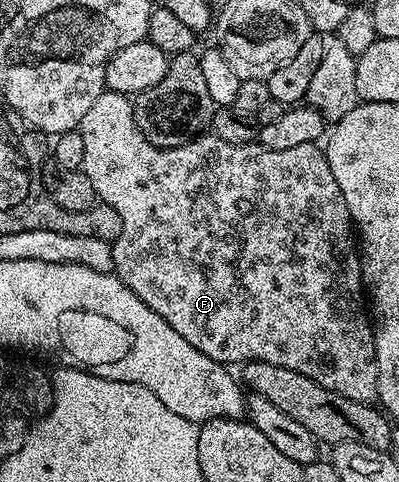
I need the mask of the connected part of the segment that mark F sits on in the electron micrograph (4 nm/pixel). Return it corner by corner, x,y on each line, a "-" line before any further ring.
104,91
97,103
85,111
85,119
81,119
77,132
85,142
82,170
89,183
93,183
96,198
121,215
121,235
111,246
115,276
129,287
129,291
133,291
133,295
157,311
157,315
161,315
161,319
165,319
165,323
169,323
169,327
173,327
181,339
193,343
201,355
209,355
209,359
228,367
242,367
249,361
273,363
277,367
289,367
289,371
297,371
297,375
305,375
305,379
313,379
313,383
339,392
345,399
365,405
378,402
375,331
365,304
361,253
357,248
349,207
345,207
345,195
341,195
341,187
337,187
337,179
329,167
327,154
318,144
289,147
289,151
273,151
258,143
238,145
223,137
200,135
194,141
187,141
175,149
158,149
139,130
132,98
126,93
110,91

